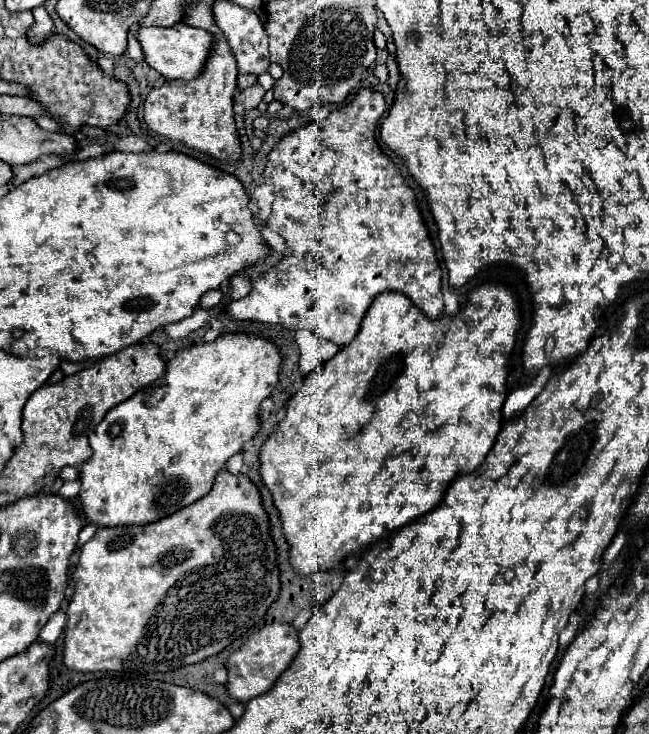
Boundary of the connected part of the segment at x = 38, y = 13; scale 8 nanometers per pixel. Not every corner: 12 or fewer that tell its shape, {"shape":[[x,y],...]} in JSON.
{"shape":[[43,6],[33,8],[35,22],[27,30],[31,44],[43,44],[53,20]]}

